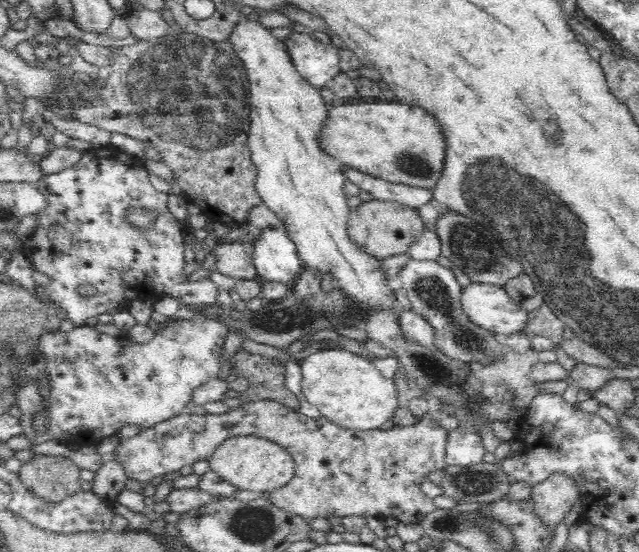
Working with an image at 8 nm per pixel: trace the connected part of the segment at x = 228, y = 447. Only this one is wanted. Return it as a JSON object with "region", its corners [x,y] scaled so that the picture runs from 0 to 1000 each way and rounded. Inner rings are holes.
{"region":[[[369,792],[347,801],[346,808],[324,830],[336,859],[366,877],[376,889],[424,893],[446,880],[462,862],[462,839],[441,808],[404,792]]]}

